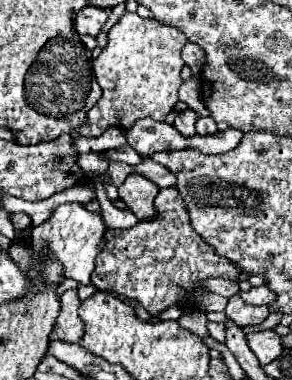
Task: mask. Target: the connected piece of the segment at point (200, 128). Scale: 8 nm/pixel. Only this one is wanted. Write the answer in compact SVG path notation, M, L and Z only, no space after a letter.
M199 117L199 119L197 119L197 133L199 133L199 135L217 133L217 123L215 123L211 117Z

